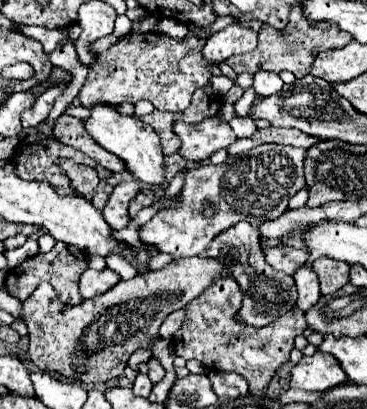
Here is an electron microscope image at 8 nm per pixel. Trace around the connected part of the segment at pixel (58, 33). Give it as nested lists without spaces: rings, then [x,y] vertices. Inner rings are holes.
[[[21,26],[21,30],[23,30],[23,34],[41,40],[41,44],[43,44],[43,48],[45,48],[47,54],[51,50],[55,50],[57,44],[69,42],[67,30],[47,30],[47,28],[39,28],[39,26]]]

